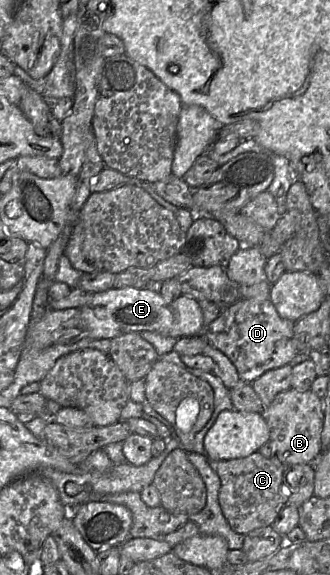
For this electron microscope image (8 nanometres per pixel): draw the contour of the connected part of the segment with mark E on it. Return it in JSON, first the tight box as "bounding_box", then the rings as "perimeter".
{"bounding_box":[80,287,204,339],"perimeter":[[[124,287],[97,292],[92,300],[81,307],[80,310],[85,325],[84,336],[93,339],[112,339],[129,332],[141,331],[154,331],[161,335],[179,339],[198,335],[204,329],[203,314],[197,299],[181,294],[173,302],[167,303],[157,291],[147,288]]]}

